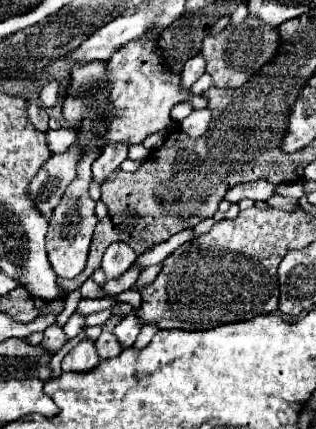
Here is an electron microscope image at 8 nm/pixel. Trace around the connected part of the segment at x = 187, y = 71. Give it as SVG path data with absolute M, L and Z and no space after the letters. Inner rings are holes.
M202 54L190 58L188 64L184 64L184 70L182 70L182 82L180 82L182 90L188 90L206 72L204 68L206 68L206 62L204 62Z

